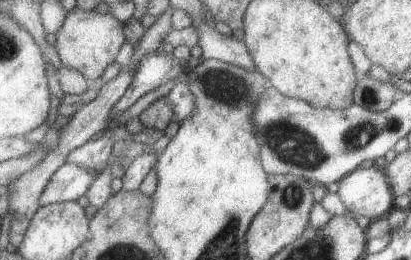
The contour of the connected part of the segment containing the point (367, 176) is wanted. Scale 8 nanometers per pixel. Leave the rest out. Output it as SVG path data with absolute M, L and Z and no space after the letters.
M375 164L369 168L359 166L346 174L339 181L337 193L354 218L367 216L375 221L395 208L388 176Z

